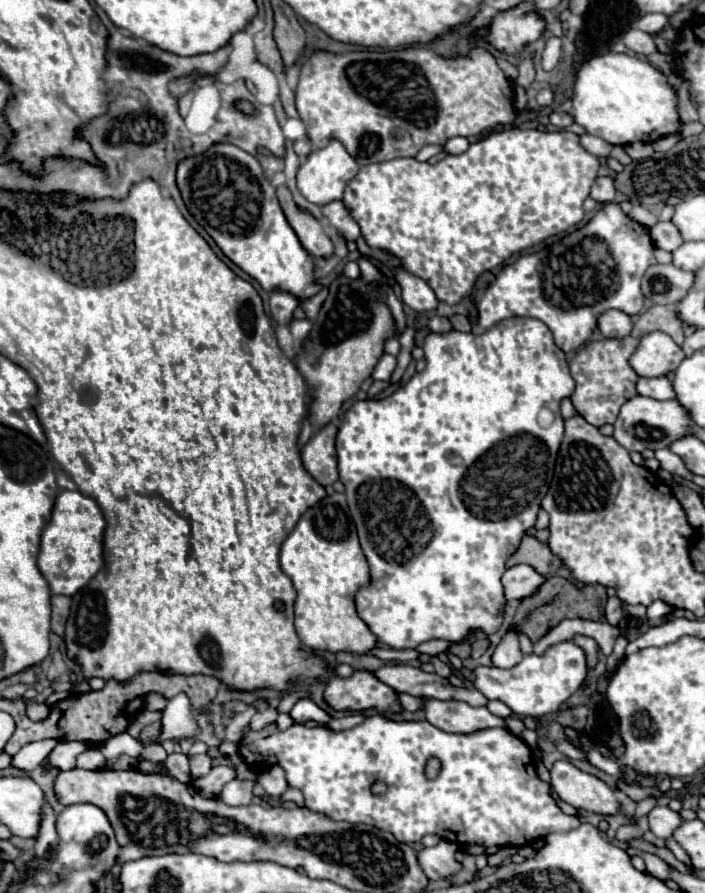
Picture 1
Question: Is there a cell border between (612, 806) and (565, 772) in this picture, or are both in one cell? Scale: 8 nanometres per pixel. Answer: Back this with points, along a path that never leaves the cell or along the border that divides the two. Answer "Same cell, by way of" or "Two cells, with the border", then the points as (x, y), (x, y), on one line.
Same cell, by way of (580, 801)

